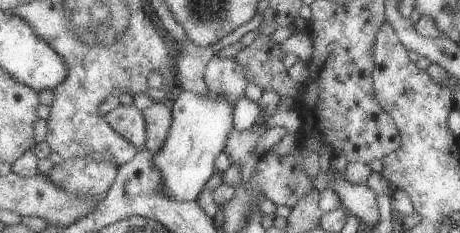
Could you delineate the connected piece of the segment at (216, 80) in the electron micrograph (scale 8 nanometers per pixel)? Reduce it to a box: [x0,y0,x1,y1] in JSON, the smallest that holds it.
[205,56,250,106]

